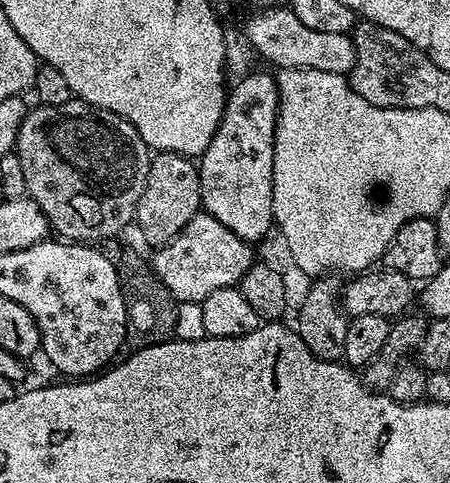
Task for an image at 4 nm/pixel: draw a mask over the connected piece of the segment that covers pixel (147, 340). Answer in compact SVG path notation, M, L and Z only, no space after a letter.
M128 248L114 260L123 302L126 305L127 334L117 352L119 359L127 359L133 353L143 351L150 345L165 343L173 337L178 320L175 297L169 294L165 284L157 278L151 263L141 254Z

